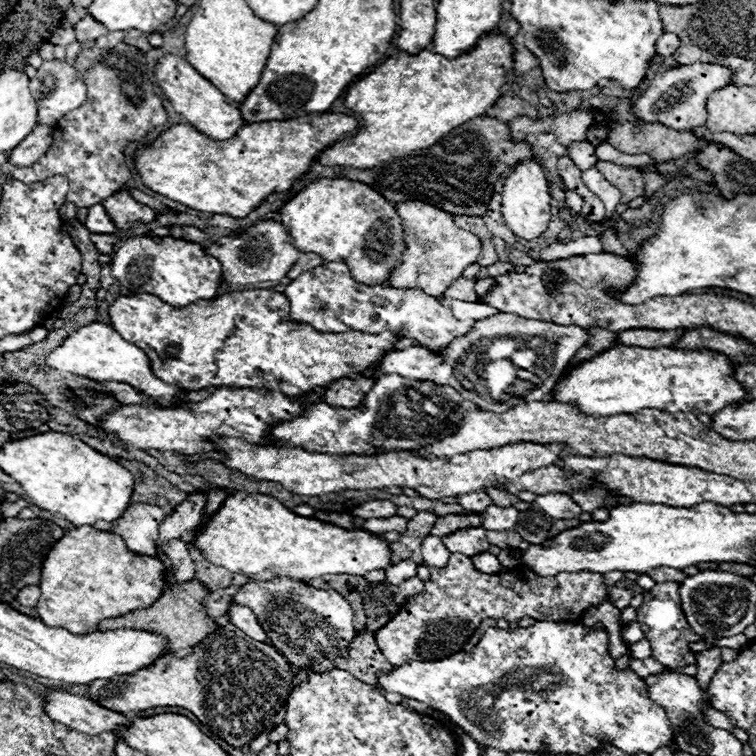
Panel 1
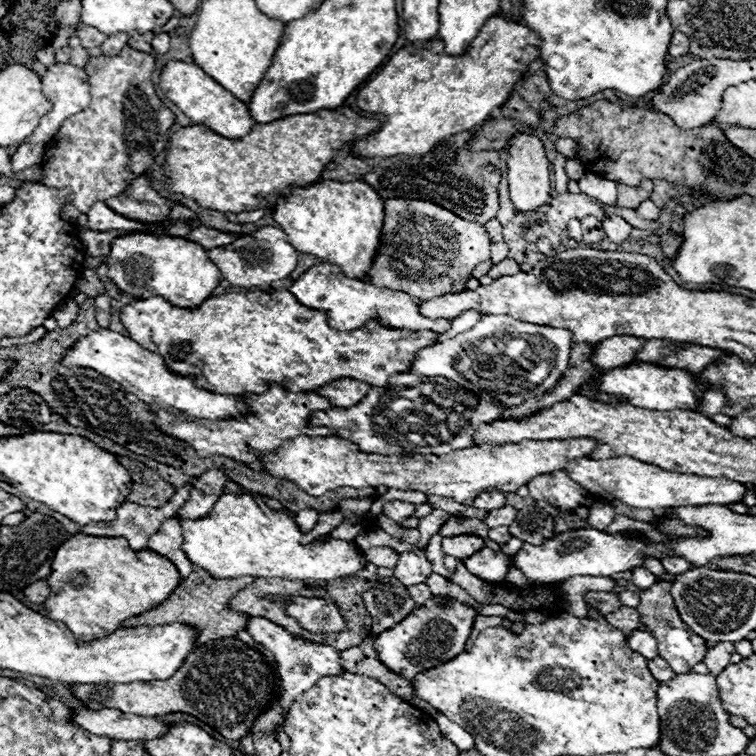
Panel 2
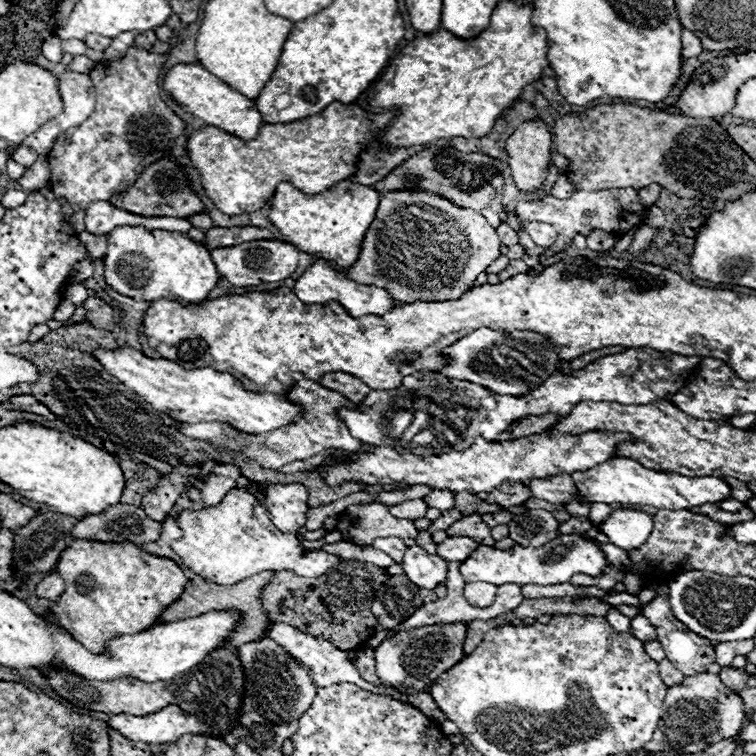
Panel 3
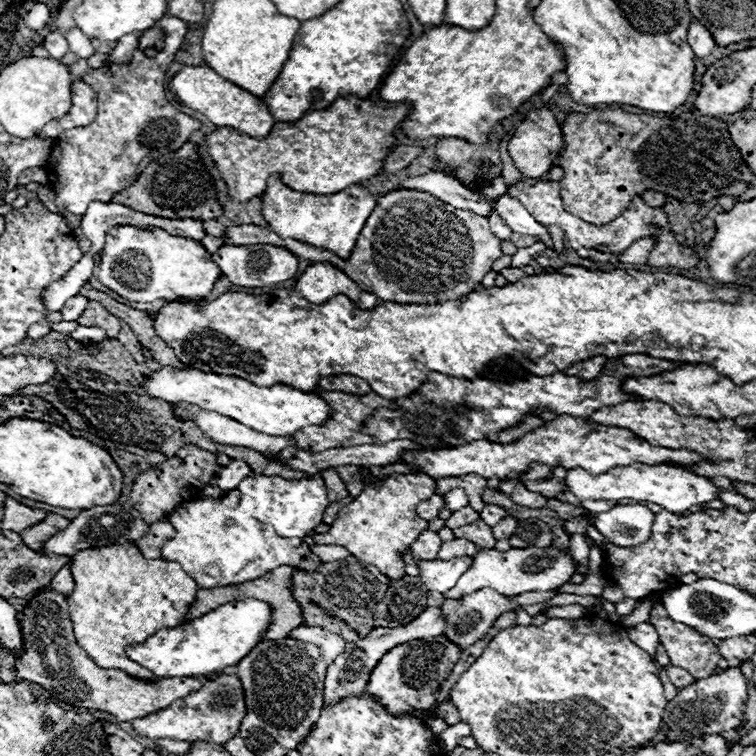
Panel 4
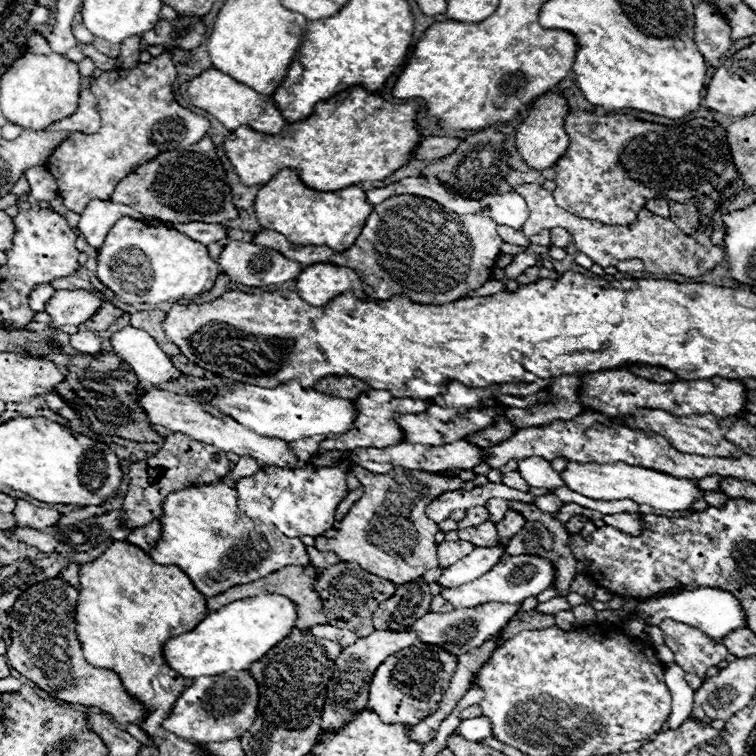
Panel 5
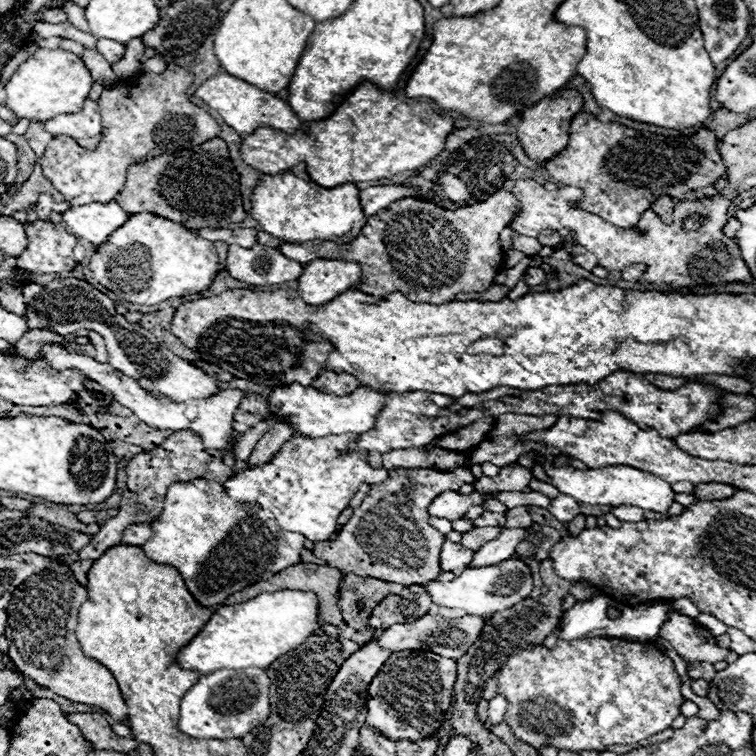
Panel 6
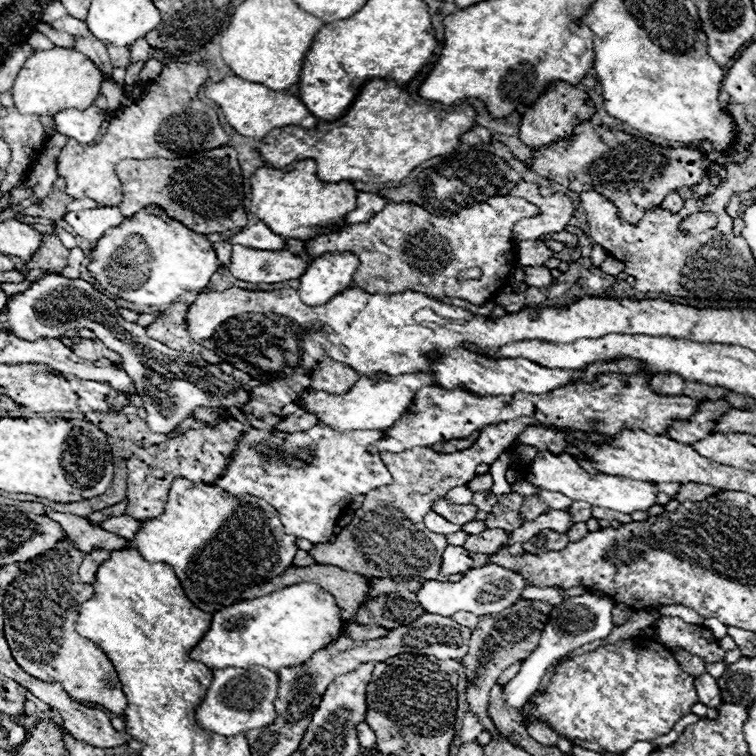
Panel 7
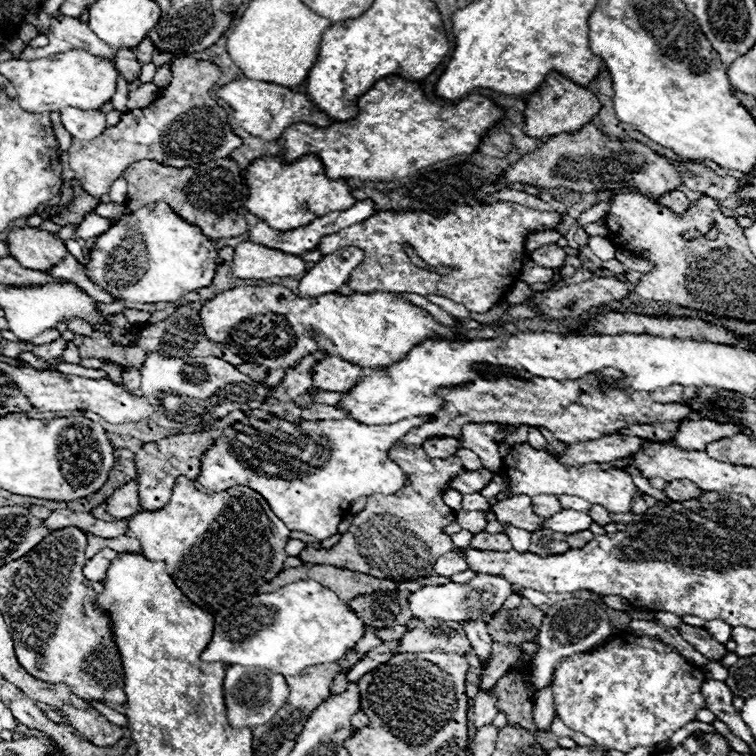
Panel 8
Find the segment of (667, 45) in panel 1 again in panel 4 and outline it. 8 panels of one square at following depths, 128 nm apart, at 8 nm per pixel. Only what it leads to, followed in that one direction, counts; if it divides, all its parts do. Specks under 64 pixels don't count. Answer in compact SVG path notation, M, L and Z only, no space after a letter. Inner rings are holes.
M692 22L688 26L686 42L692 48L692 52L694 52L696 58L704 58L704 56L708 56L716 48L716 42L714 42L712 34L704 26L700 26L698 22Z

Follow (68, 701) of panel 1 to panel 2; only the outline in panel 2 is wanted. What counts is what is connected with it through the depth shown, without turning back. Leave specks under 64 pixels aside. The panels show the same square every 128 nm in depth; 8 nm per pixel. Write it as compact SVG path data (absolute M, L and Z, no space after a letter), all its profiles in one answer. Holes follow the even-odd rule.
M72 710L72 722L94 736L108 736L110 740L152 740L166 730L166 722L124 714L120 710Z

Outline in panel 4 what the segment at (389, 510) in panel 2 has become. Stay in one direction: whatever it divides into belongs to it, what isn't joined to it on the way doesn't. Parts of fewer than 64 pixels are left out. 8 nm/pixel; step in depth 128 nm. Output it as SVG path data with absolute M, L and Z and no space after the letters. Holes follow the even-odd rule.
M434 494L416 506L416 516L422 520L432 520L432 518L438 518L440 508L444 508L444 500L442 500L442 496Z

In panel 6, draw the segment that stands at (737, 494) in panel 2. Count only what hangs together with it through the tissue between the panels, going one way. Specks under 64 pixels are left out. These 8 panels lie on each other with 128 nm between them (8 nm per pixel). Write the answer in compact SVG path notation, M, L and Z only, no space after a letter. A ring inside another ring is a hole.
M546 464L546 474L552 478L552 484L562 492L578 502L588 502L588 504L606 504L606 506L620 506L620 504L632 504L642 510L652 510L652 512L668 512L668 508L674 504L676 492L668 482L664 482L658 476L652 476L648 472L642 472L638 468L630 466L604 466L604 468L588 468L588 470L578 470L572 466L562 466L554 468Z

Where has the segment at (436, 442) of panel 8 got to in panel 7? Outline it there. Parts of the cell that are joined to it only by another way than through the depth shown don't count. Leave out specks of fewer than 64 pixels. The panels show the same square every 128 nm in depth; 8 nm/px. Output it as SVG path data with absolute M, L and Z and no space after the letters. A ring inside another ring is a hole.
M472 432L468 438L462 438L462 440L448 440L448 442L438 442L438 444L432 444L432 450L436 452L456 452L456 450L466 450L468 446L472 446L478 438L478 432Z

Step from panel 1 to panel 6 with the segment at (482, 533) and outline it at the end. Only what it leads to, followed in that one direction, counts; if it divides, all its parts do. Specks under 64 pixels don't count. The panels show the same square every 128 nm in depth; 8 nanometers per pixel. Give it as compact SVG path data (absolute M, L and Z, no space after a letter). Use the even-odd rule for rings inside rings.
M446 540L442 544L442 552L440 552L440 568L444 572L458 574L458 572L462 572L468 566L468 562L472 560L472 554L474 554L472 550L464 548L464 546L456 544L456 542Z

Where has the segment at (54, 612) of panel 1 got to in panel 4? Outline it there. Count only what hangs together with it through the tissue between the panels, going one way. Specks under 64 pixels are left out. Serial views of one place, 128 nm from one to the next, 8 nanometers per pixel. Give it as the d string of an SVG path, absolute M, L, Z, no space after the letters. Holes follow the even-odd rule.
M134 542L80 550L70 560L70 572L74 578L74 590L68 596L68 610L70 610L70 620L74 626L76 642L88 652L88 656L100 668L120 668L134 678L152 680L154 676L150 674L150 670L136 666L136 662L132 662L126 656L124 646L134 644L134 642L144 642L152 632L160 628L180 626L186 620L186 610L190 602L194 602L196 598L198 584L194 582L194 578L190 578L178 562L168 562L160 558L158 560L144 558Z

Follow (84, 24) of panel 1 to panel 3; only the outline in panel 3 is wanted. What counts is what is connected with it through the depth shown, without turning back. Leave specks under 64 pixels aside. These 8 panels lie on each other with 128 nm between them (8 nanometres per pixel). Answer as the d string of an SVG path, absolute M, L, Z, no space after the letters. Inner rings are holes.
M88 34L88 36L84 38L84 42L86 42L86 46L92 48L92 50L106 50L112 40L110 40L110 38L104 38L104 36L100 36L100 34Z

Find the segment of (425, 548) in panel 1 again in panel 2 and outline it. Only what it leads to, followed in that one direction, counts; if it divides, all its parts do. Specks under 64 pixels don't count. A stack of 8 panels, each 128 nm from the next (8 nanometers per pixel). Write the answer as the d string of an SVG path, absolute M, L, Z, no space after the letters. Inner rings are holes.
M434 534L432 538L430 538L430 542L428 542L428 546L426 546L426 556L428 556L428 560L432 562L432 568L434 568L434 572L436 574L440 574L440 576L450 578L452 574L454 574L454 570L456 570L457 559L446 555L444 550L442 550L442 536L440 534Z

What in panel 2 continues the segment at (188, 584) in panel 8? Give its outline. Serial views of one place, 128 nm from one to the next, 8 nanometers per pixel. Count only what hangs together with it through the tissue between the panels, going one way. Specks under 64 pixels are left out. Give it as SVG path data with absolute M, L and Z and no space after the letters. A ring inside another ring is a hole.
M222 494L208 516L192 522L180 522L184 530L182 550L188 560L204 568L214 578L286 578L286 580L334 580L352 576L368 560L362 548L352 540L314 540L300 544L302 532L296 520L284 512L272 510L272 520L262 512L252 494Z

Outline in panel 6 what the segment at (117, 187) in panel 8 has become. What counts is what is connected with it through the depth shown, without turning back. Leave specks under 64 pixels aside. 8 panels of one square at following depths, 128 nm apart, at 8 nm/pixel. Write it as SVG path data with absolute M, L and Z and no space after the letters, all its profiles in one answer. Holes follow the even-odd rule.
M84 204L64 212L64 224L76 238L84 238L94 246L100 246L116 228L128 220L128 214L116 204Z

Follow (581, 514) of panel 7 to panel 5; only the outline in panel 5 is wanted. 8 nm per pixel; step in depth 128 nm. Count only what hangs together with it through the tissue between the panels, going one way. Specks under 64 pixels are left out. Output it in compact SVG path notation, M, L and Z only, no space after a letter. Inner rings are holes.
M544 494L544 496L534 496L534 506L538 506L542 512L550 512L554 514L560 506L562 506L562 500L554 494Z

